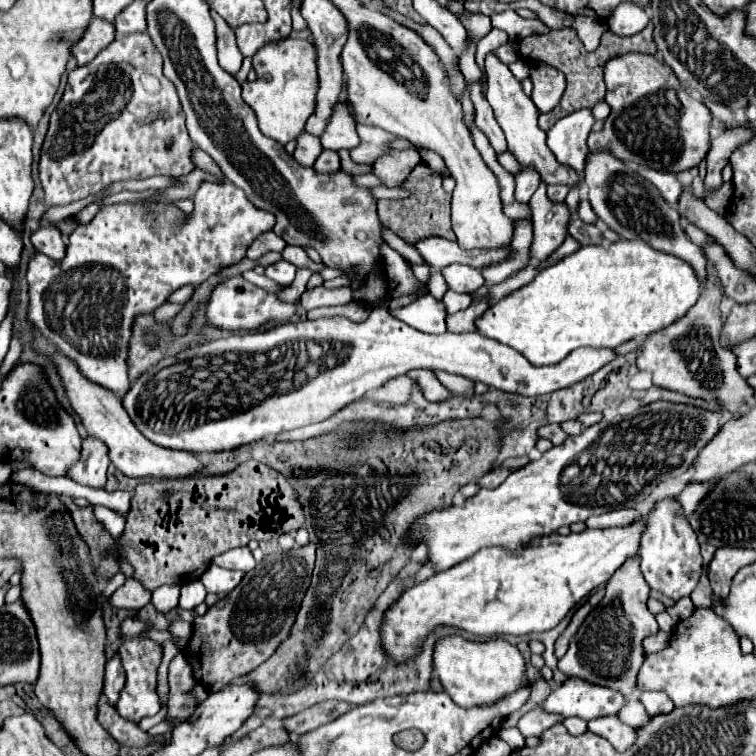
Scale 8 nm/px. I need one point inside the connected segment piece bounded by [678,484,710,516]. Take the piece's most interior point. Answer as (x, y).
(693, 493)

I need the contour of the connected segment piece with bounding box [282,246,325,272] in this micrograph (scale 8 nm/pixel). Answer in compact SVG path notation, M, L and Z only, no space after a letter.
M286 246L284 252L282 252L282 258L288 260L290 264L294 264L296 268L306 268L306 270L312 270L312 272L317 272L325 266L323 263L312 262L308 258L306 250L298 248L298 246Z

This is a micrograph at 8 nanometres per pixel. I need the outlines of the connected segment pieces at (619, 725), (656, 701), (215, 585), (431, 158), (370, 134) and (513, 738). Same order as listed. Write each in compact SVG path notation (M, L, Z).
M604 716L600 720L592 720L588 722L588 730L598 736L604 736L618 752L628 750L638 736L638 732L632 726L624 724L618 716Z
M642 692L640 702L644 704L644 708L650 716L666 714L666 712L672 712L672 708L674 708L672 700L664 692Z
M212 564L200 580L202 580L202 584L208 592L218 594L218 592L230 592L232 588L236 588L238 582L242 580L242 576L244 576L244 572L226 570L226 568L220 568L220 566Z
M418 148L418 152L421 156L421 160L432 170L439 172L443 177L451 177L443 159L438 154L426 148Z
M356 126L356 130L358 130L358 136L360 136L360 144L350 150L350 158L354 162L364 162L364 164L376 162L380 156L390 152L392 150L390 144L394 140L398 140L398 136L392 136L390 132L384 132L380 128Z
M504 728L504 730L500 730L498 736L500 736L508 746L524 746L524 736L520 734L518 728Z

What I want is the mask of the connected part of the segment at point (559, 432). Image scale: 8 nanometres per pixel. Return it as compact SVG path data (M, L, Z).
M546 424L544 428L538 428L538 436L548 438L552 444L562 444L568 438L568 434L564 434L564 430L558 424Z

